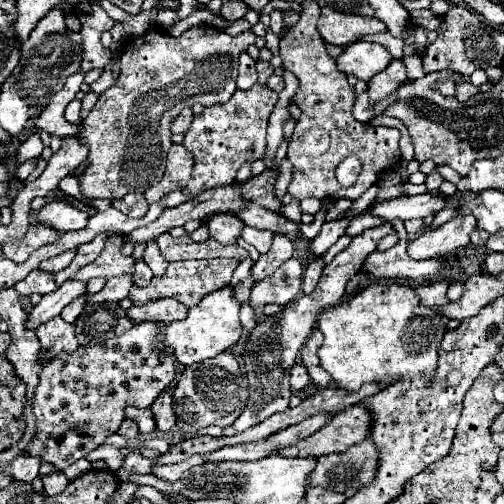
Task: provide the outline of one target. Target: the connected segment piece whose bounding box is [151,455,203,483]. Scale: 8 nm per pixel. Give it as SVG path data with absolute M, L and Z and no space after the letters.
M193 455L181 463L175 463L175 465L155 465L151 469L151 475L155 475L157 479L163 479L163 481L169 481L169 483L175 483L183 471L189 471L191 467L195 465L201 465L203 463L203 455Z

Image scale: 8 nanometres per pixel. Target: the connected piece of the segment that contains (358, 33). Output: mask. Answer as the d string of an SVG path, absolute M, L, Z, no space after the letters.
M329 7L321 9L321 17L317 23L317 31L327 43L333 45L349 45L365 35L385 33L387 27L377 17L361 17L361 15L347 15Z

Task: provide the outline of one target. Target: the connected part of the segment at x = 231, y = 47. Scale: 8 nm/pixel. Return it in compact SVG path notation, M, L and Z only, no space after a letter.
M191 27L191 29L187 29L187 31L185 31L181 37L177 37L177 39L169 37L165 31L151 29L151 31L147 31L143 37L137 37L137 39L133 39L133 41L129 41L127 45L123 45L121 57L119 57L121 73L119 73L119 77L115 79L115 83L113 83L105 93L99 93L99 99L97 99L95 107L91 109L91 113L87 115L87 119L83 121L83 131L79 133L79 137L85 139L85 143L89 145L89 155L87 155L87 159L89 159L89 163L91 163L91 165L89 165L89 171L85 171L85 179L81 179L81 195L83 195L83 199L111 199L111 201L113 201L113 199L119 199L119 197L123 197L123 195L127 195L127 193L131 193L131 191L145 193L149 187L155 187L155 185L161 181L163 171L165 171L165 159L167 159L167 151L169 151L169 147L171 147L171 123L173 123L173 119L181 113L183 107L195 105L195 101L209 101L209 103L225 103L225 101L229 101L231 95L233 95L235 89L237 89L235 81L237 81L239 55L241 55L241 51L245 51L249 45L253 45L255 39L257 39L257 35L255 35L251 29L239 33L237 37L231 37L231 35L227 35L225 31L221 31L221 29Z

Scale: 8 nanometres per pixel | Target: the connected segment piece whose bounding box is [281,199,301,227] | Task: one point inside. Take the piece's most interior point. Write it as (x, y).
(291, 211)

